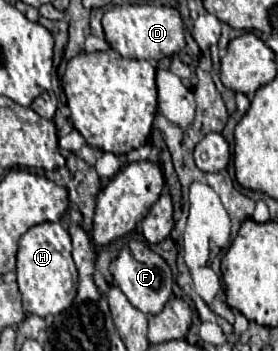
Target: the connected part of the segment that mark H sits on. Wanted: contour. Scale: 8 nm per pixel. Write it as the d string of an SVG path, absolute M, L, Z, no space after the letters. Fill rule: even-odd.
M59 223L35 225L19 239L17 285L19 285L19 291L23 295L25 313L47 317L47 315L57 315L57 313L69 309L69 305L73 303L75 293L77 293L77 269L75 269L75 263L71 259L71 237Z

